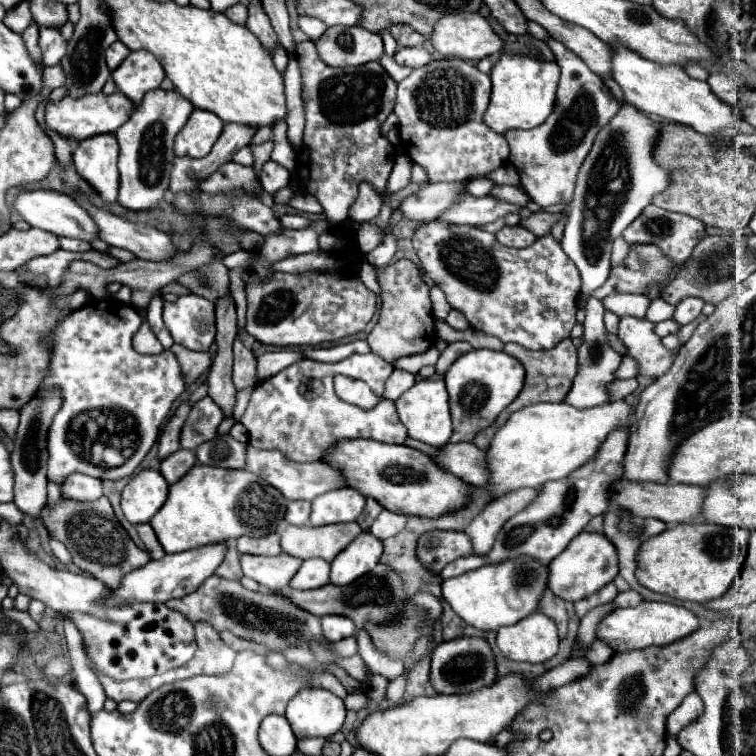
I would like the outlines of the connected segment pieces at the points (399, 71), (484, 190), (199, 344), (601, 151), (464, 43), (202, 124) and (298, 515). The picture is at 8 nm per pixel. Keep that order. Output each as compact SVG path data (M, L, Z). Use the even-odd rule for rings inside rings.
M384 55L384 57L380 59L380 65L382 65L382 67L386 67L388 75L390 75L390 77L394 77L394 79L396 79L396 83L400 83L402 79L406 79L406 77L408 77L408 73L412 71L412 69L408 69L408 67L398 65L398 63L396 63L392 57L388 57L388 55Z
M474 179L474 181L468 183L468 193L472 193L472 195L488 195L492 187L494 187L494 183L488 181L488 179Z
M182 295L174 303L164 303L164 323L174 337L174 343L190 351L208 351L214 335L214 303L200 295Z
M624 105L610 125L602 127L592 151L584 159L572 203L568 205L568 223L562 235L562 249L582 273L582 293L592 293L604 285L610 273L612 241L642 213L650 199L668 187L668 173L654 163L656 121L642 115L636 107Z
M480 13L446 15L434 23L428 39L440 55L464 61L478 61L502 51L500 37L490 29L488 21Z
M194 109L186 125L174 139L174 153L178 157L206 157L222 133L222 119L210 111Z
M292 501L286 511L286 521L290 525L308 525L310 501Z

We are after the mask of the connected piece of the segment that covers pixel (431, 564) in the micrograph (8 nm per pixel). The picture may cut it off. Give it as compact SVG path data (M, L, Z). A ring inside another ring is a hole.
M430 531L418 539L418 557L430 571L440 573L444 565L472 553L472 543L462 531Z

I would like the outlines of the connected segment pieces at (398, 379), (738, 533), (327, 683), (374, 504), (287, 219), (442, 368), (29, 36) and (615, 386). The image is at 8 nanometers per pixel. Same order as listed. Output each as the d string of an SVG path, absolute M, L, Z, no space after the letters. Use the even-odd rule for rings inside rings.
M394 369L394 373L388 377L388 381L386 381L386 387L390 389L390 395L394 397L396 395L396 399L404 393L404 391L408 391L412 385L416 383L416 379L414 379L414 375L412 373L408 373L408 371L402 371L402 369Z
M678 523L642 541L636 557L636 579L656 593L706 603L724 595L738 571L742 571L748 555L748 537L750 531L746 529L726 529L712 523Z
M328 672L321 673L319 685L320 687L334 693L341 699L345 699L346 695L348 695L348 692L346 691L345 687L340 683L340 681Z
M366 499L366 507L364 507L364 511L362 511L362 515L356 519L356 523L362 527L362 529L370 529L370 525L374 523L374 519L380 515L380 511L382 511L382 505L378 503L378 501L374 501L374 499Z
M284 215L280 223L282 227L290 227L290 229L306 229L310 225L310 219L306 219L304 215Z
M456 341L456 343L448 343L448 347L442 351L438 363L436 363L436 371L438 373L446 373L448 367L466 351L470 351L470 343L468 343L468 349L466 349L466 341Z
M34 21L26 27L26 31L22 33L22 39L24 39L26 51L28 51L28 55L32 57L32 61L40 65L40 63L42 63L42 53L38 51L38 25L36 25Z
M624 379L624 381L614 381L610 387L608 387L608 393L610 393L610 399L618 401L618 399L626 399L630 397L638 387L638 381L636 379Z

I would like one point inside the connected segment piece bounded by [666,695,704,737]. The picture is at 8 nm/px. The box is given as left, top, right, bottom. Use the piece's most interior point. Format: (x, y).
(689, 710)

